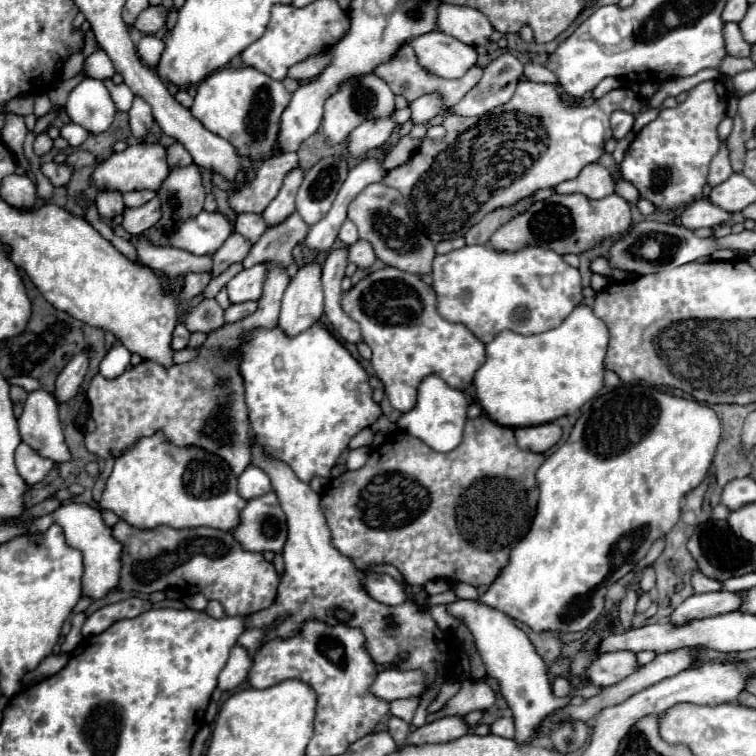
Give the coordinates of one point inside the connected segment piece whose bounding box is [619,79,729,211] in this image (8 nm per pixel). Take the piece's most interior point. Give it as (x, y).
(668, 161)

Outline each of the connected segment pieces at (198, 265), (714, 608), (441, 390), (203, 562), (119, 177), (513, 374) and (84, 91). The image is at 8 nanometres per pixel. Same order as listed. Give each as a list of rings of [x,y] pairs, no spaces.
[[[147,239],[137,241],[137,257],[141,263],[163,271],[169,277],[181,277],[187,273],[211,273],[213,257],[211,255],[193,255],[173,247],[153,247]]]
[[[703,593],[703,595],[691,595],[687,601],[683,601],[667,619],[675,625],[687,625],[693,619],[705,619],[715,617],[721,613],[731,613],[741,605],[741,593]]]
[[[427,375],[419,389],[417,389],[417,403],[411,411],[403,413],[395,425],[397,429],[403,429],[407,433],[411,433],[413,437],[421,439],[423,443],[427,443],[431,449],[435,451],[453,451],[463,437],[463,427],[467,421],[467,397],[463,391],[449,387],[441,377],[437,375]]]
[[[121,519],[111,527],[111,531],[123,547],[119,591],[153,593],[173,587],[177,591],[203,593],[207,599],[219,601],[225,615],[249,615],[267,609],[277,597],[279,575],[273,563],[265,561],[261,553],[241,551],[233,535],[227,531],[211,527],[173,529],[167,525],[137,529]]]
[[[141,141],[137,145],[129,145],[121,153],[111,153],[111,157],[95,169],[95,173],[91,175],[91,181],[99,189],[115,189],[115,191],[121,191],[121,193],[135,191],[135,189],[157,191],[161,187],[161,183],[167,179],[169,173],[171,173],[171,167],[167,163],[167,149],[161,143]]]
[[[577,305],[569,317],[555,329],[535,335],[521,335],[515,331],[503,331],[487,345],[487,361],[475,373],[477,401],[485,415],[503,427],[531,427],[537,423],[549,423],[563,415],[577,413],[589,399],[593,399],[603,387],[603,359],[609,343],[609,331],[601,319],[595,317],[591,307]]]
[[[85,77],[67,97],[65,111],[73,123],[79,123],[89,133],[103,133],[113,123],[117,113],[115,103],[103,81]]]

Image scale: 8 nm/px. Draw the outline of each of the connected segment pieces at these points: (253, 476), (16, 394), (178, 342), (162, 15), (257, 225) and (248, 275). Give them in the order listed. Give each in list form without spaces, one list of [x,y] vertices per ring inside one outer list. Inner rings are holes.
[[[247,467],[241,475],[239,475],[239,495],[243,499],[255,499],[261,497],[265,493],[271,491],[271,481],[269,477],[257,469],[257,467]]]
[[[15,385],[11,387],[11,401],[13,401],[13,407],[15,407],[17,411],[21,411],[27,395],[29,395],[29,393],[27,393],[23,387],[15,387]]]
[[[179,323],[177,327],[175,327],[175,333],[173,333],[173,349],[175,351],[179,351],[179,349],[185,349],[187,347],[187,343],[189,343],[189,337],[191,337],[191,333],[187,331],[187,327],[183,325],[183,323]]]
[[[157,5],[157,7],[147,7],[135,21],[135,27],[147,35],[155,35],[157,31],[163,29],[165,21],[167,21],[167,15],[169,15],[169,9],[165,9],[163,5]]]
[[[239,213],[237,215],[235,231],[245,235],[251,243],[255,243],[263,235],[265,229],[267,229],[267,225],[265,225],[263,215],[259,215],[259,213]]]
[[[263,263],[253,265],[251,269],[243,269],[239,275],[235,275],[227,285],[229,301],[231,303],[243,303],[243,301],[257,301],[263,291],[263,279],[265,279],[267,267]]]

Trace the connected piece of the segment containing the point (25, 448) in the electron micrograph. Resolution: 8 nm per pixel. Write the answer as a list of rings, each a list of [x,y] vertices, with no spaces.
[[[21,443],[15,451],[15,465],[23,481],[27,485],[33,485],[33,483],[39,483],[55,467],[55,461],[41,457],[27,443]]]

